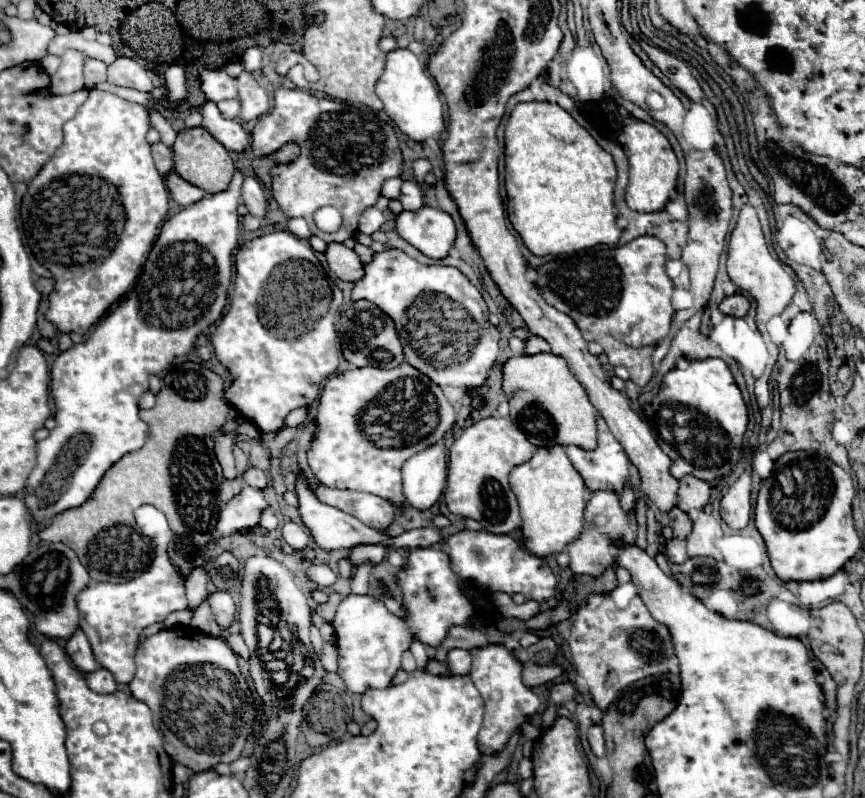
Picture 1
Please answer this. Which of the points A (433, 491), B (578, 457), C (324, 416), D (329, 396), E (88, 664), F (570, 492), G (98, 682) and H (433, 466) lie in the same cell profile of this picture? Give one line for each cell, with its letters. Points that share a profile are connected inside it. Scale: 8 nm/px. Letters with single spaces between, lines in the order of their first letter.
A H
B
C D
E
F
G

